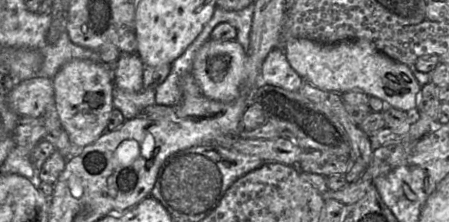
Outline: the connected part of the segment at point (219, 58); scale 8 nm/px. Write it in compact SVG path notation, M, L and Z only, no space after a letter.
M207 40L195 54L192 74L202 94L211 100L231 102L240 94L247 53L236 40Z

